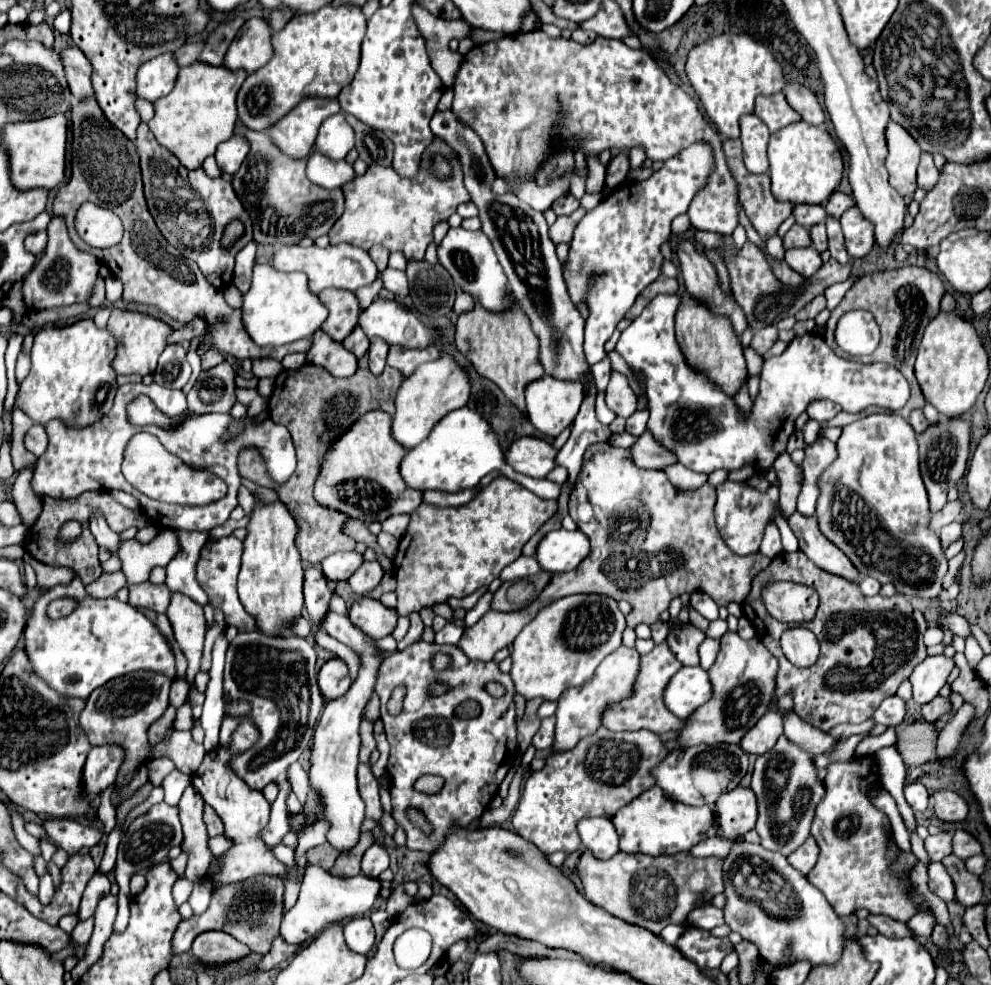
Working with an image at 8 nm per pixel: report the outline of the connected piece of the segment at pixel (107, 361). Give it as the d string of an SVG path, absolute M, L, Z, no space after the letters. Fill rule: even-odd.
M79 320L71 326L63 328L53 328L45 326L35 334L33 350L31 350L31 372L29 376L21 382L19 386L19 398L15 400L15 406L27 412L35 424L47 424L53 418L61 418L71 426L87 426L99 420L107 410L113 406L113 398L117 392L117 382L115 382L115 370L111 366L115 358L117 342L111 338L111 332L107 328L97 328L93 320Z

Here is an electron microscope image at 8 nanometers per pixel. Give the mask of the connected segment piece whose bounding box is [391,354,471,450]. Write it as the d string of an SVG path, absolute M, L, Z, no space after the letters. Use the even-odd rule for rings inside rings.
M443 354L435 362L427 362L427 364L419 366L399 386L399 392L395 398L397 410L393 414L393 424L391 424L393 438L399 444L403 444L403 448L407 448L407 450L411 446L417 446L423 438L427 438L427 434L431 432L435 422L439 422L451 410L463 408L467 404L469 392L471 392L469 376L461 368L455 368L449 354Z

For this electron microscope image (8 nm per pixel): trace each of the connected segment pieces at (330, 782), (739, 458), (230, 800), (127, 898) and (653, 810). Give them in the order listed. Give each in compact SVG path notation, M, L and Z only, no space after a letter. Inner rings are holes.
M333 610L327 612L327 618L319 624L329 636L337 638L339 642L347 644L361 656L361 670L353 686L349 688L347 694L341 698L329 702L323 708L323 714L317 722L315 736L313 736L313 746L311 746L311 756L309 756L309 780L313 792L319 796L321 802L321 816L329 822L327 830L327 842L339 852L339 854L349 854L361 836L361 824L365 820L365 806L357 790L357 756L359 756L359 724L365 712L365 706L369 702L369 696L375 690L375 680L377 680L377 670L381 664L381 656L375 648L375 640L367 638L357 630L347 616L337 614Z
M659 294L653 298L653 302L641 312L639 318L635 318L623 332L615 346L615 350L623 356L623 360L635 370L641 372L645 378L647 398L649 398L649 422L647 430L653 434L653 438L677 454L679 462L695 472L711 474L717 468L735 470L743 464L757 464L761 470L773 466L775 458L785 452L789 436L795 432L793 424L797 416L809 406L813 400L839 400L841 408L847 412L861 412L867 406L881 406L889 410L899 410L909 400L909 386L903 374L895 370L889 364L861 364L853 360L845 360L837 356L827 342L821 336L815 334L803 334L795 336L795 340L787 346L787 350L781 356L773 356L765 360L763 364L763 376L761 376L761 388L759 396L749 412L747 418L741 418L737 412L737 406L733 400L729 400L719 386L713 386L707 376L691 370L685 364L685 358L677 346L675 330L673 330L673 318L679 308L681 298L677 294Z
M241 722L237 732L233 734L231 740L231 748L219 748L217 752L207 752L201 766L197 768L197 776L193 776L193 786L201 792L203 800L215 808L215 812L219 814L219 818L225 824L225 832L223 836L229 838L233 842L233 846L223 852L221 856L213 856L207 874L213 878L215 888L227 886L227 884L237 884L243 880L249 880L253 876L277 876L281 880L289 878L289 870L287 866L275 858L273 850L261 840L261 830L267 826L269 822L269 802L265 800L265 796L259 790L251 790L247 784L241 782L241 778L235 778L235 772L229 770L229 758L231 758L231 750L233 752L241 752L247 750L255 744L255 740L259 738L259 732L255 730L255 726L251 726L251 722Z
M165 802L155 804L149 808L147 814L135 818L127 830L127 834L123 834L121 844L119 844L119 854L117 854L117 866L115 866L115 880L119 884L119 914L117 920L113 924L113 932L123 932L127 928L127 918L129 918L129 902L131 902L131 892L129 892L129 880L133 874L149 870L151 866L167 860L167 854L173 846L179 846L183 840L183 832L181 832L181 822L179 822L179 810L175 806L169 806Z
M653 786L651 790L639 794L635 802L629 802L611 818L617 834L619 834L619 850L627 854L649 854L649 856L661 856L661 854L677 854L687 852L691 846L695 846L699 840L715 836L719 830L717 812L715 806L683 806L681 802L673 802L665 798L663 790Z

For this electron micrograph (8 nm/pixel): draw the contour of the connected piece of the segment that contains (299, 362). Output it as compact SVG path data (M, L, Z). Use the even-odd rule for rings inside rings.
M289 354L289 356L285 356L285 358L281 360L281 364L283 364L283 368L295 370L295 368L303 366L303 364L305 364L305 360L307 360L307 356L305 356L305 354Z

